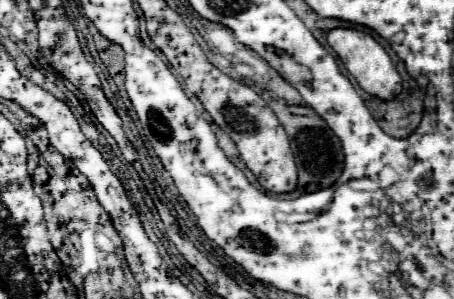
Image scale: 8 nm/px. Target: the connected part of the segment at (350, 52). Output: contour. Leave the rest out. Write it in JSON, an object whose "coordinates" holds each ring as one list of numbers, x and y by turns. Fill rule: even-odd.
{"coordinates":[[332,29,328,33,328,45,336,51,336,55,342,59,344,67,348,69,348,73,358,81,358,85,384,101,392,101,396,95,400,95,402,91,402,79,398,75,398,71,392,65,390,55,386,53,386,49,368,33,364,31,356,31,356,29]]}

